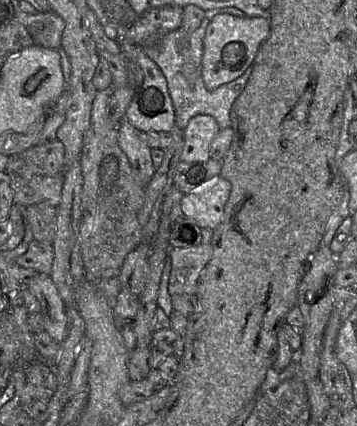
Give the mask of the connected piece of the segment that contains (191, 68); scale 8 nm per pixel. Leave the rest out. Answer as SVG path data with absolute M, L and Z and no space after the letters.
M205 17L184 47L180 47L179 29L163 36L158 43L147 43L142 47L145 54L156 63L166 77L168 91L176 113L176 126L182 131L184 131L192 117L200 114L214 117L221 129L230 127L231 107L243 92L253 72L254 67L250 65L243 75L232 82L223 84L212 91L205 87L202 78L202 57L204 37L209 23L210 19Z

